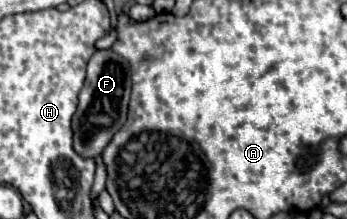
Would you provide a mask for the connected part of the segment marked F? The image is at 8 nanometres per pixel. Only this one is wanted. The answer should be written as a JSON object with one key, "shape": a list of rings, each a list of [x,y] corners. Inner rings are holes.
{"shape":[[[112,50],[94,52],[88,60],[86,82],[80,90],[78,110],[72,116],[72,146],[82,158],[96,158],[112,136],[124,126],[130,100],[130,64]]]}

